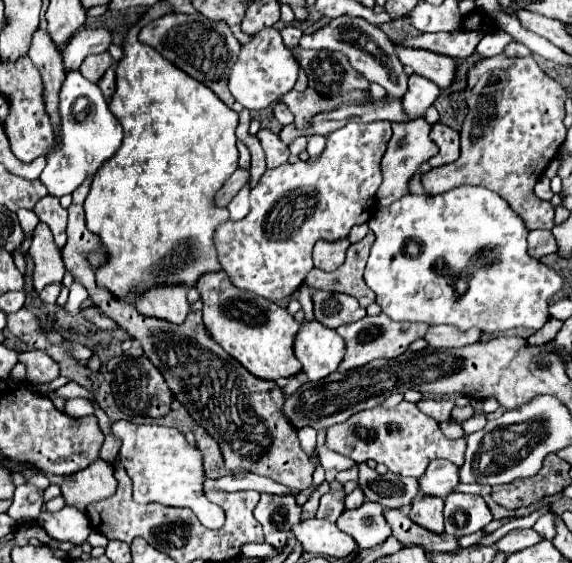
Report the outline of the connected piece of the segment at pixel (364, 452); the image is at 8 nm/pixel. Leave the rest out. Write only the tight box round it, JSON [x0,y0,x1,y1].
[325,401,465,477]

